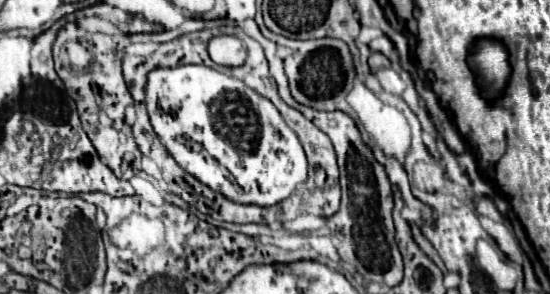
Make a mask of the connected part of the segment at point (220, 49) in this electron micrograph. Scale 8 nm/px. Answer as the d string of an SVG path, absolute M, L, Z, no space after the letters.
M230 35L214 37L208 43L208 55L216 65L222 67L240 67L246 61L246 51L242 47L242 41Z

